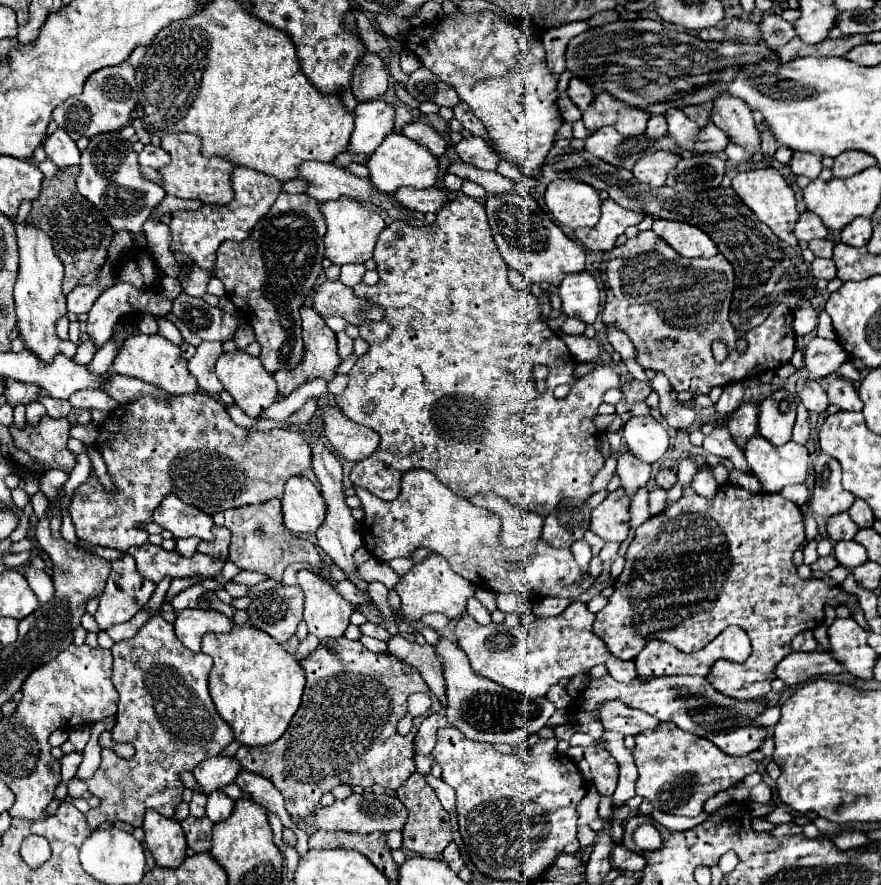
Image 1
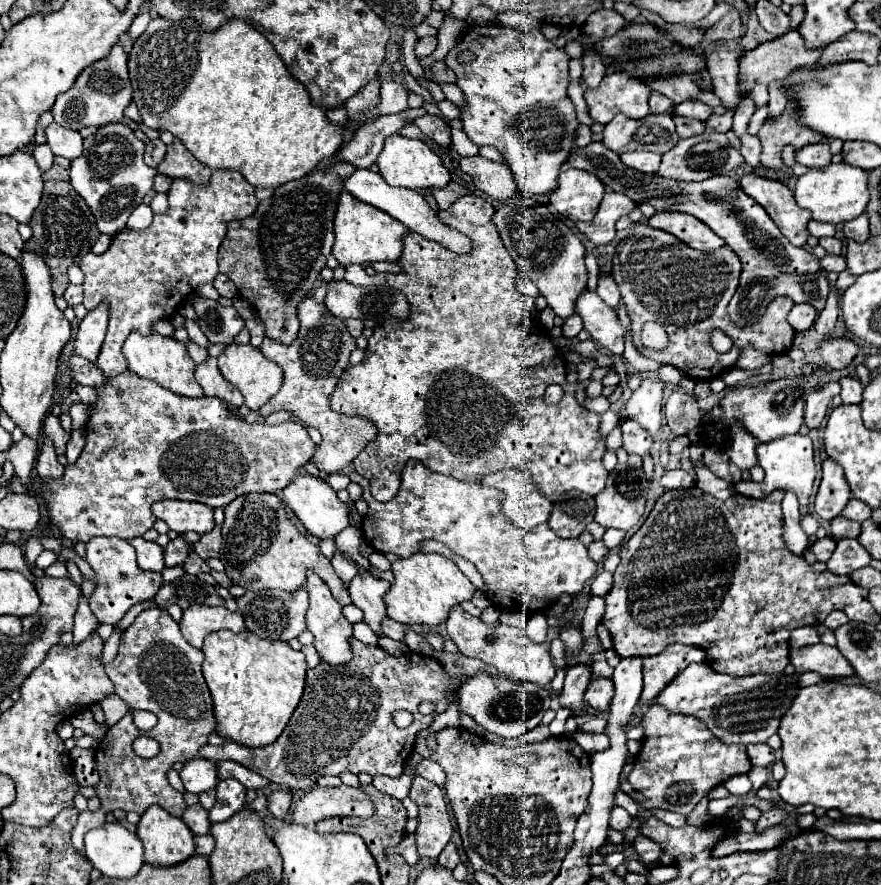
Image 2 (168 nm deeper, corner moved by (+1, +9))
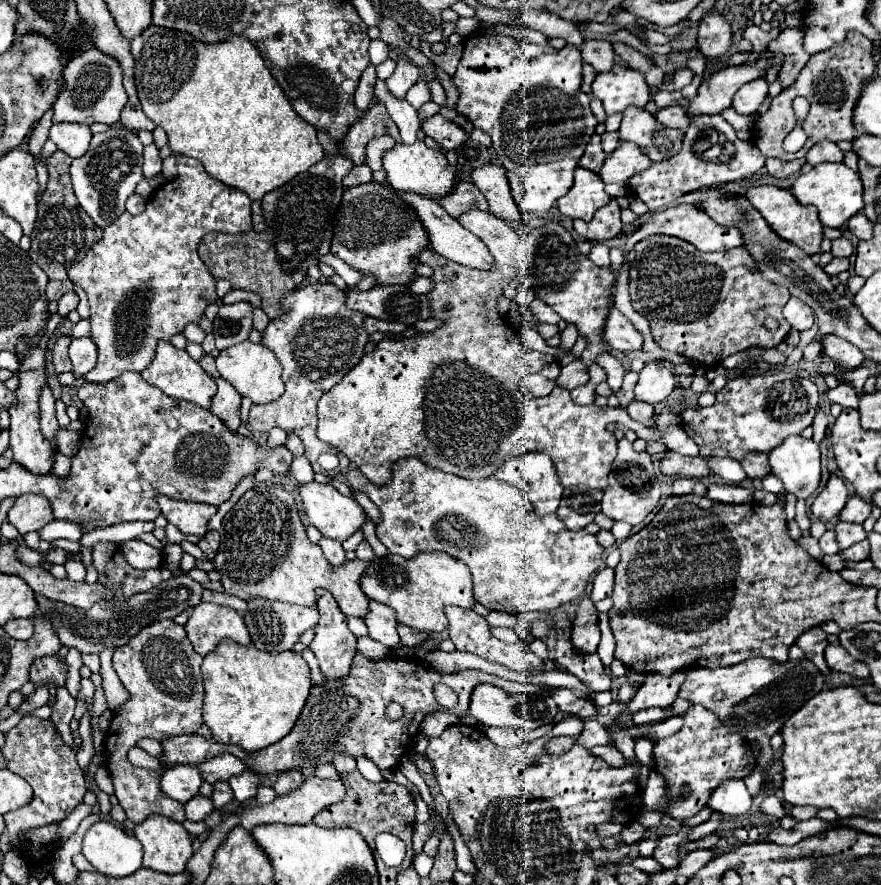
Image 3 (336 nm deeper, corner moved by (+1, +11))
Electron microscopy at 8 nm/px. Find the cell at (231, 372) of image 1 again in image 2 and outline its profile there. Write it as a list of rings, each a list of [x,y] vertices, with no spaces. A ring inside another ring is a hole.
[[[228,344],[226,350],[218,356],[218,368],[222,376],[242,392],[244,404],[250,410],[260,410],[276,394],[282,382],[280,366],[276,366],[274,362],[268,362],[264,354],[250,344]]]

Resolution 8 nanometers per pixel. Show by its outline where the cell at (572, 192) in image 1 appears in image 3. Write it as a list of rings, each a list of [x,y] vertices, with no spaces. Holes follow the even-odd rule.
[[[576,168],[574,186],[566,196],[556,202],[556,208],[570,218],[592,220],[594,212],[610,202],[610,196],[604,192],[604,182],[592,170]]]

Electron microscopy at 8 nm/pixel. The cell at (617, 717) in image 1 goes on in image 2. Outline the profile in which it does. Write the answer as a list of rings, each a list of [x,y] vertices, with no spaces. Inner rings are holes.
[[[600,678],[600,680],[590,680],[584,700],[586,700],[594,710],[598,710],[598,712],[602,712],[602,714],[608,714],[608,712],[610,712],[610,700],[612,700],[612,696],[614,696],[614,686],[612,686],[612,682],[606,680],[606,678]]]

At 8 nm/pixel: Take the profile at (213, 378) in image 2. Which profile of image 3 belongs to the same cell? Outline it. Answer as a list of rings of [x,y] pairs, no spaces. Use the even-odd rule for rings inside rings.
[[[218,378],[216,380],[218,384],[218,392],[216,392],[216,398],[212,398],[212,414],[218,416],[230,432],[238,432],[240,428],[240,394],[238,390],[226,382],[224,378]]]

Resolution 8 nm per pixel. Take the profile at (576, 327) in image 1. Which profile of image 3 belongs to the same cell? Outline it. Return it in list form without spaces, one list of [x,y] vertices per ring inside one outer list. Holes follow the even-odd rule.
[[[566,326],[566,330],[560,334],[560,348],[568,352],[568,350],[574,346],[576,338],[578,338],[578,332],[576,332],[576,328],[572,328],[572,326]]]

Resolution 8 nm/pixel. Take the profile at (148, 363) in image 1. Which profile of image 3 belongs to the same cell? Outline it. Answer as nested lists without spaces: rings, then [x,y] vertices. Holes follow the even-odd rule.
[[[160,342],[156,356],[152,360],[152,364],[142,372],[142,378],[160,388],[162,392],[166,392],[172,398],[180,398],[180,400],[188,400],[188,402],[196,402],[202,408],[210,408],[212,404],[212,396],[216,394],[216,382],[210,374],[206,374],[202,370],[202,366],[190,358],[190,354],[186,350],[178,350],[174,348],[170,342]]]

